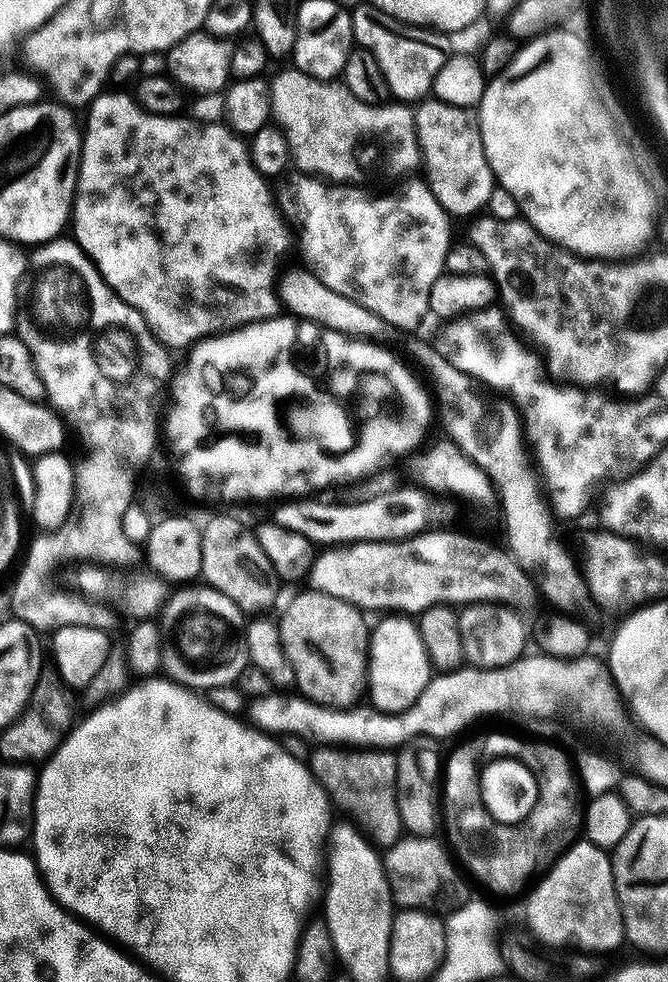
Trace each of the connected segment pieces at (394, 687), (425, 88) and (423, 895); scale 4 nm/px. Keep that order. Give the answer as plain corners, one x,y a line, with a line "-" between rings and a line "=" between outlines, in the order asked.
388,614
385,620
380,620
370,632
368,641
368,683
366,685
366,696
371,707
377,708
379,712
401,712
411,706
418,698
418,694
422,694
422,690
426,690
428,681
434,675
434,669
426,654
426,646
422,646
422,638
420,637
420,629
415,623
412,624
407,615
404,614
=
371,2
353,7
351,13
353,41
376,59
388,83
389,93
400,102
419,102
425,99
431,93
438,70
442,70
449,57
443,48
445,37
435,30
397,26
390,22
389,17
378,14
=
408,834
383,853
384,873
392,891
392,898
401,909
448,910
461,899
459,896
464,892
464,884
456,873
457,865
449,849
438,841
439,839
430,836

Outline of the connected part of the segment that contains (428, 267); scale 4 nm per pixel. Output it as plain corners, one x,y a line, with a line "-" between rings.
311,174
295,175
281,186
280,192
278,188
278,207
280,215
284,217
285,221
294,226
294,228
296,224
297,230
300,231
300,252
304,255
305,262
308,263
305,264
307,271
314,276
324,276
324,280
328,280
328,286
330,286
330,290
334,290
334,294
348,292
346,298
356,296
354,302
364,300
366,310
378,314
378,318
390,322
390,326
394,326
397,330
418,327
423,322
424,316
429,315
428,299
430,298
430,289
434,286
434,282
439,276
445,275
446,254
454,243
454,237
452,237
453,221
438,202
438,198
429,190
427,183
408,184
401,192
392,192
389,196
364,196
363,190
360,189
363,187
360,186
337,186
335,183
325,182
323,179

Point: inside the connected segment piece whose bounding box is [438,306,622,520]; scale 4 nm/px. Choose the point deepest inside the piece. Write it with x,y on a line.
481,344

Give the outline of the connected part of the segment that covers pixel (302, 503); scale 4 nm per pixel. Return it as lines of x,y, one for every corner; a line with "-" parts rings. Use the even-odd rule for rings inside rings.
372,494
369,500
360,500
357,504
323,504
320,498
292,498
277,503
275,508
275,523
302,534
313,546
347,546
353,542
369,542
373,536
384,532
384,512
379,494

